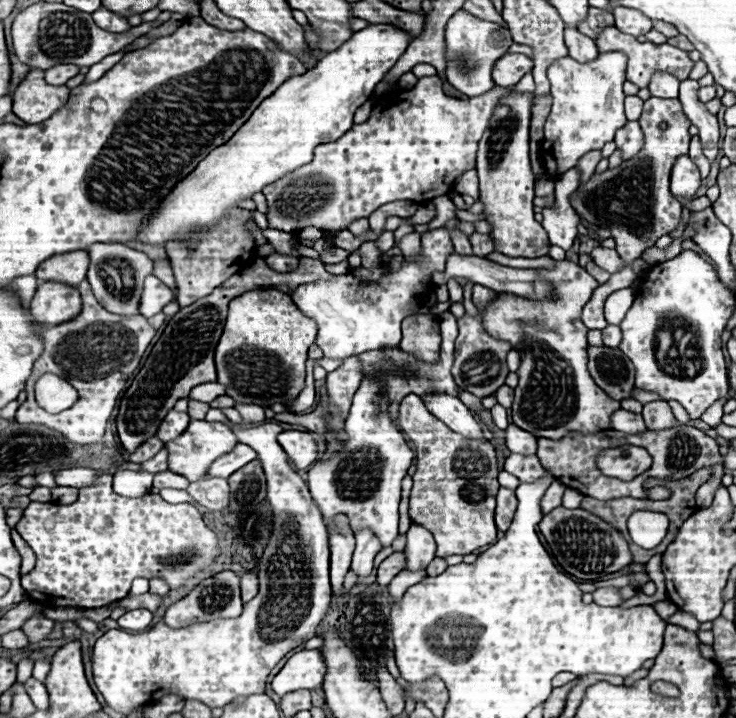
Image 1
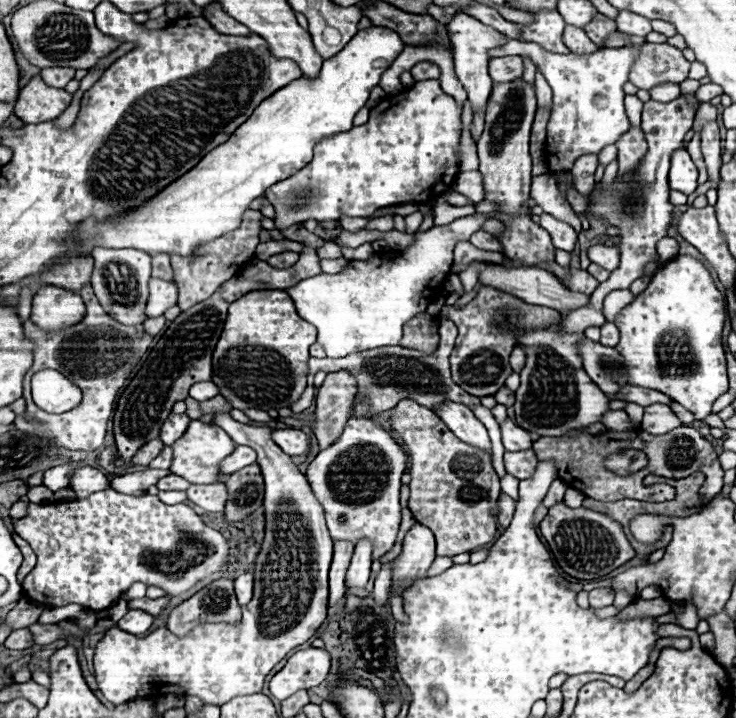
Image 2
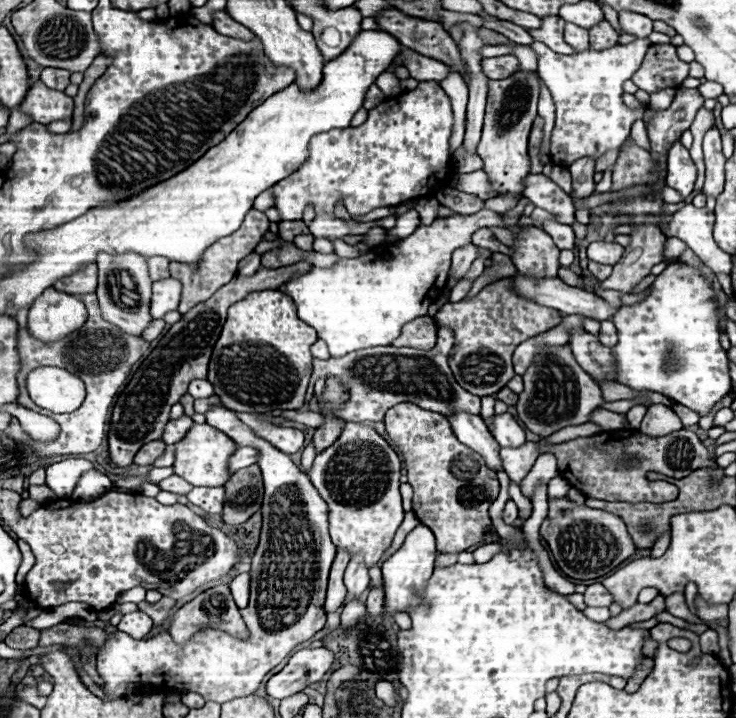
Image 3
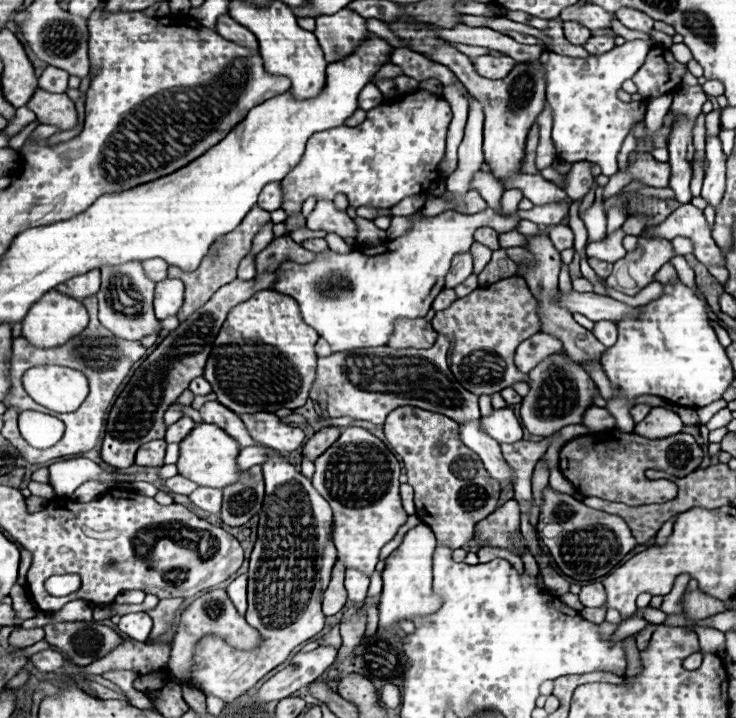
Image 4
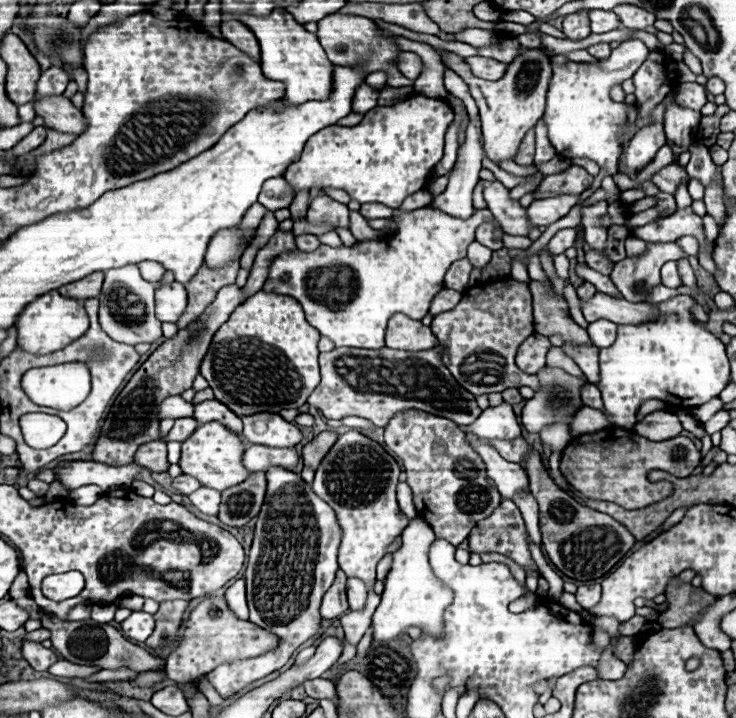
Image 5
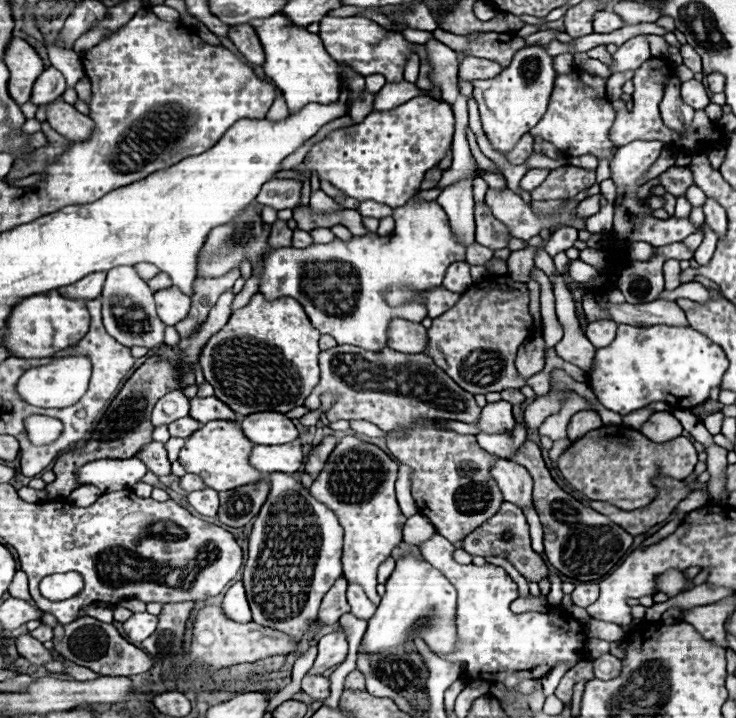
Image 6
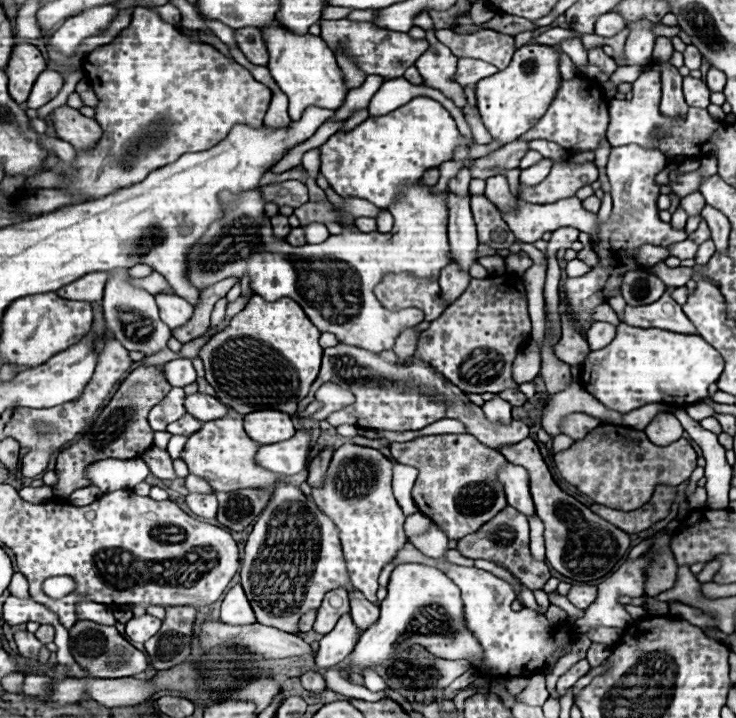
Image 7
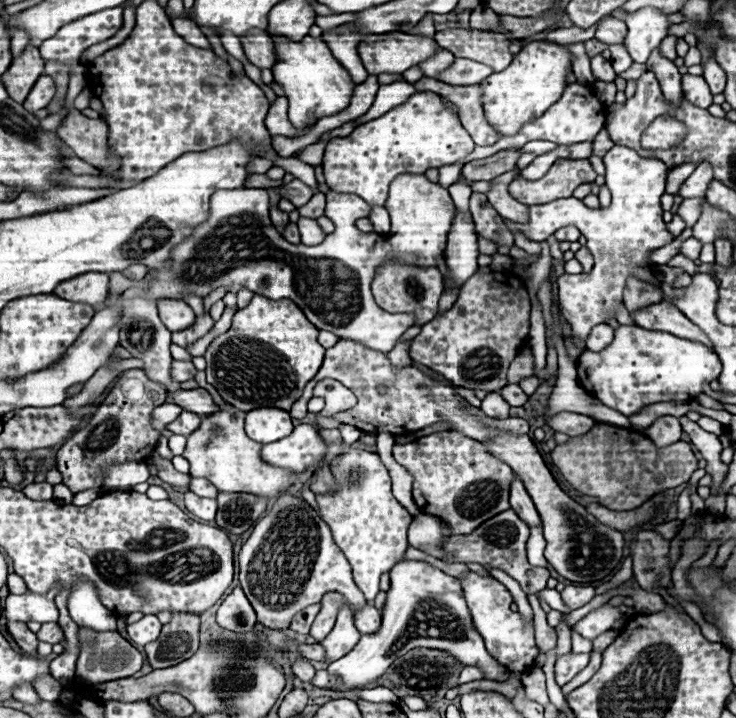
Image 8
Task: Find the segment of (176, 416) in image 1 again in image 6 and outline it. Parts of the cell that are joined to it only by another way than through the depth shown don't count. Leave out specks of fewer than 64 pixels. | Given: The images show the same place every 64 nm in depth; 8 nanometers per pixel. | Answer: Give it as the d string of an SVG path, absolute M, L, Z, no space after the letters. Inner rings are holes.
M186 416L186 418L180 418L180 420L172 422L172 424L168 424L168 430L170 430L170 434L172 434L172 436L188 438L188 436L190 436L192 432L196 432L200 426L202 426L202 424L200 424L198 420L194 420L194 418Z

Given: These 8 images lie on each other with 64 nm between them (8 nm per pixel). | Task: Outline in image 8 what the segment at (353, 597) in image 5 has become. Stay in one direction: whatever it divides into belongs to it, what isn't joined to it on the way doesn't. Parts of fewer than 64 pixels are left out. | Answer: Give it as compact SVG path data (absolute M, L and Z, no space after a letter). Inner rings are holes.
M374 606L362 608L362 612L356 612L356 628L360 630L360 634L374 634L380 628L380 612Z

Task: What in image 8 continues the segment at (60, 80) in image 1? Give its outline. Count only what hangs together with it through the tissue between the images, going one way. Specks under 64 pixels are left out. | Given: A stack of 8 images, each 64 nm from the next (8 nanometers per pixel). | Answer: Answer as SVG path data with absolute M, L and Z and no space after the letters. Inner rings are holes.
M42 74L38 78L38 82L34 84L34 88L32 88L32 94L28 94L28 98L24 100L24 108L28 112L42 110L42 108L46 108L50 104L52 96L54 96L54 82L52 82L50 76Z

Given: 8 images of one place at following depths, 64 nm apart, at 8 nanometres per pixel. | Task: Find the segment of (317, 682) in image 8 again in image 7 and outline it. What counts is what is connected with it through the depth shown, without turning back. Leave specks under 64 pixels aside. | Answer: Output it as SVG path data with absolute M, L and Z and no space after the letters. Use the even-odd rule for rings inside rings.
M328 668L324 674L324 684L326 684L326 690L334 690L338 694L344 694L344 696L352 696L352 698L362 698L362 700L368 700L368 702L376 702L376 700L382 700L382 698L388 698L386 692L370 692L368 688L364 686L358 686L358 684L352 684L348 682L338 670L334 668Z

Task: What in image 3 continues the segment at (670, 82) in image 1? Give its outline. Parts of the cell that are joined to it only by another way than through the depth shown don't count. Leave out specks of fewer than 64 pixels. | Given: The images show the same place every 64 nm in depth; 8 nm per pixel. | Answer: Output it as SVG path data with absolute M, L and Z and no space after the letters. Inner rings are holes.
M666 88L666 90L662 90L662 92L650 94L648 108L650 108L650 110L656 110L656 112L670 108L670 104L672 104L672 100L674 100L674 92L676 92L676 88Z

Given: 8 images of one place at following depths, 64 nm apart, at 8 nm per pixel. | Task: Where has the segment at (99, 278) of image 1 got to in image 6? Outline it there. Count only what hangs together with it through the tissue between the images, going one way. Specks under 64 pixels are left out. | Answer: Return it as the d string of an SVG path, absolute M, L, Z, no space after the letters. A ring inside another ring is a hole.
M114 268L114 272L108 272L102 296L102 318L106 332L116 338L120 344L132 348L132 346L144 346L144 348L158 348L164 344L164 330L166 324L158 320L152 290L146 286L144 280L140 280L134 272L134 268Z

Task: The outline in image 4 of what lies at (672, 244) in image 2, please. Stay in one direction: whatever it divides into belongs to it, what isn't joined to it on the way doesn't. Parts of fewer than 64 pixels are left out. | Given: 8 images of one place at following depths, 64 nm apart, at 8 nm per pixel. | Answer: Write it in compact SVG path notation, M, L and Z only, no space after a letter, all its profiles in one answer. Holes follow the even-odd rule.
M678 236L678 238L672 240L672 244L674 244L674 250L676 250L680 256L686 256L686 254L692 254L692 252L694 252L694 244L692 244L688 238Z

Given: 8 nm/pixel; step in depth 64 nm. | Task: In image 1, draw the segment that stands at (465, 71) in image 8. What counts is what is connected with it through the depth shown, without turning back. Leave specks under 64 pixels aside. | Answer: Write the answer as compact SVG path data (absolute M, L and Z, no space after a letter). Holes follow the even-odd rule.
M504 54L496 60L492 78L496 86L514 86L524 74L532 70L534 62L524 54Z

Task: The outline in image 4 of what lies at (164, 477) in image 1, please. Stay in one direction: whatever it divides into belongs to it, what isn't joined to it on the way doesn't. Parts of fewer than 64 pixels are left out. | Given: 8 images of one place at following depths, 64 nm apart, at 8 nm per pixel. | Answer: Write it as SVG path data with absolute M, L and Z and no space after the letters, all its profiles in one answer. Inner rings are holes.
M178 474L178 476L166 480L166 488L168 488L170 492L176 492L176 494L184 494L184 496L188 496L190 492L194 492L194 490L198 488L198 484L194 484L192 480L186 480L184 476Z

